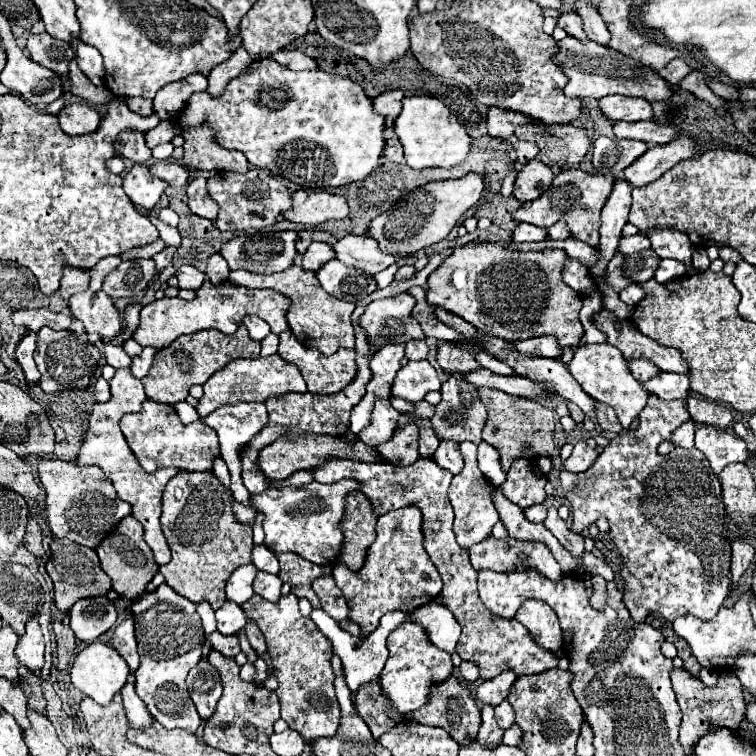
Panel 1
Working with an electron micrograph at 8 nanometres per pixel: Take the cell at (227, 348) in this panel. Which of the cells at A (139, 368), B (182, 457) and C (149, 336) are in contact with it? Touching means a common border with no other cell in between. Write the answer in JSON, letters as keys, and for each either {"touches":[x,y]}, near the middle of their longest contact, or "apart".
{"A":{"touches":[151,365]},"B":{"touches":[160,402]},"C":{"touches":[202,330]}}

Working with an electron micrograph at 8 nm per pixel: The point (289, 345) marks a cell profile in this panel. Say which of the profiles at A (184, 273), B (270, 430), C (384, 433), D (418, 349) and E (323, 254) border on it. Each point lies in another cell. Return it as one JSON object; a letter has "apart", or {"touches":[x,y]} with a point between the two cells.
{"A":"apart","B":{"touches":[341,387]},"C":"apart","D":"apart","E":"apart"}

